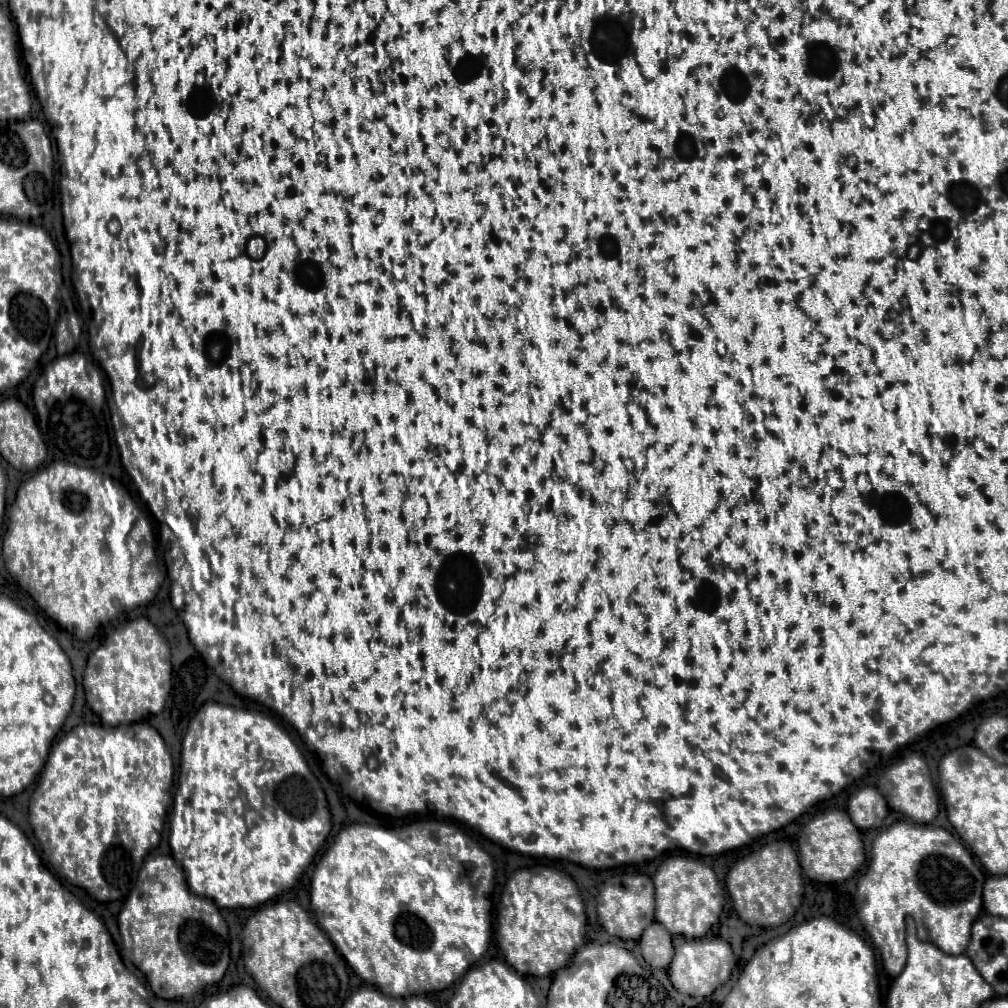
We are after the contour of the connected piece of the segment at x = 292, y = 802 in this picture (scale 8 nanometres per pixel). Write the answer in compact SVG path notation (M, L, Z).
M219 702L203 704L189 722L174 798L169 839L172 855L181 862L191 892L211 898L221 908L255 908L289 890L331 832L325 792L288 732L261 712Z

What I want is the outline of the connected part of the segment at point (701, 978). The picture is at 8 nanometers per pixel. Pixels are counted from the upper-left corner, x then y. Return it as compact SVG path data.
M699 938L683 942L675 948L675 956L667 968L669 980L675 986L677 992L687 996L709 996L715 988L725 984L731 976L731 970L735 966L735 956L727 940L723 938Z

